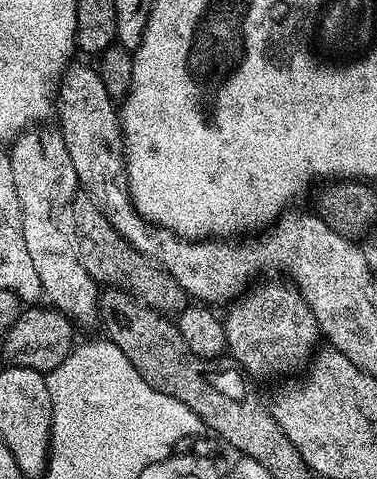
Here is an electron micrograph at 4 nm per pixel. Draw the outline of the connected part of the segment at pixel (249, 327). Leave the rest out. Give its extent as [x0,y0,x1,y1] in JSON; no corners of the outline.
[222,279,321,377]

